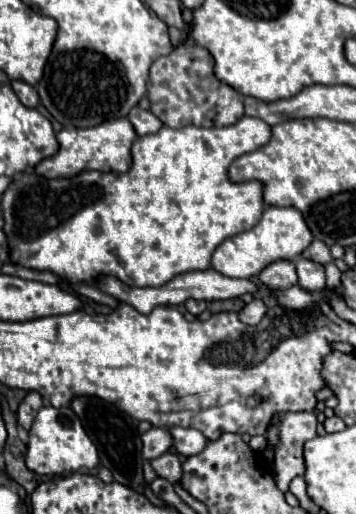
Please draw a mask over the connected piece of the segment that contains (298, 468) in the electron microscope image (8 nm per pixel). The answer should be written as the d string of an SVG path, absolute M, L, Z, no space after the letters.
M283 412L275 414L273 422L279 418L281 442L275 450L275 482L279 490L289 490L289 480L305 474L303 444L317 436L317 418L309 412Z

